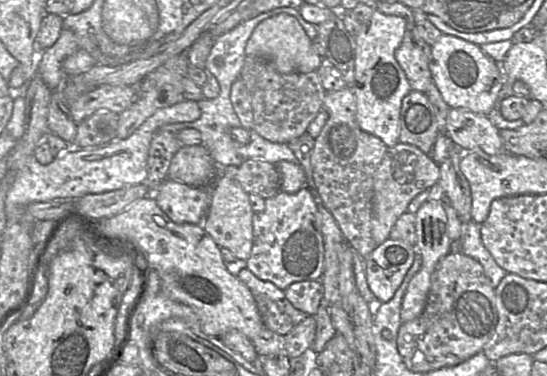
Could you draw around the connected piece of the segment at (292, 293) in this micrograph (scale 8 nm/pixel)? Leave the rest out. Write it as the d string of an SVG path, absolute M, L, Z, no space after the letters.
M305 280L289 285L284 293L292 305L308 315L315 315L324 295L320 280Z

